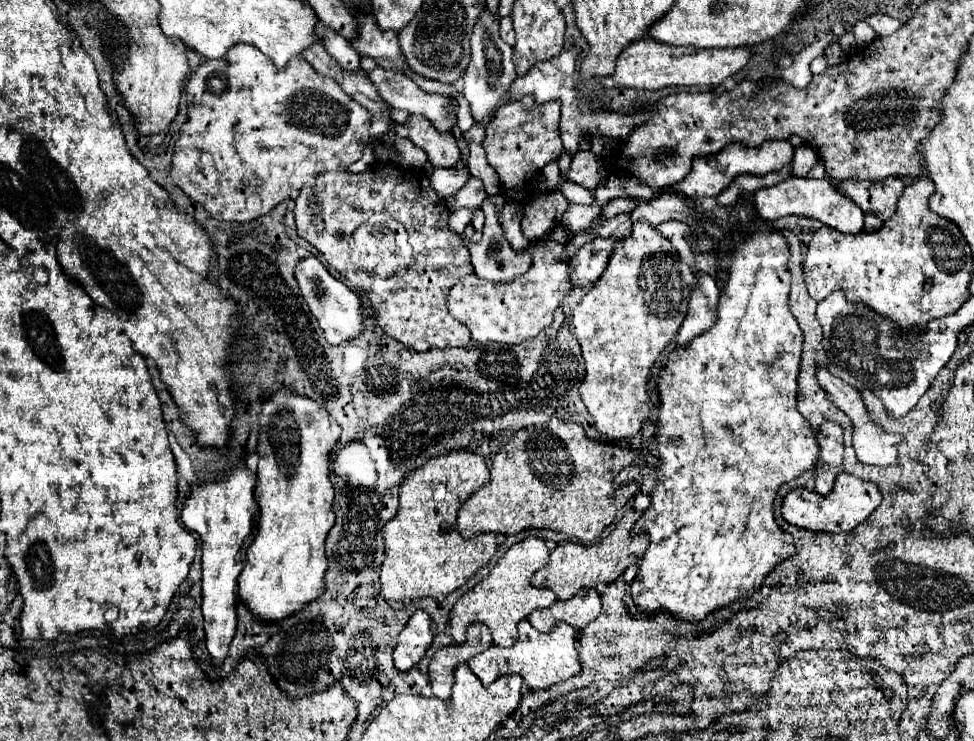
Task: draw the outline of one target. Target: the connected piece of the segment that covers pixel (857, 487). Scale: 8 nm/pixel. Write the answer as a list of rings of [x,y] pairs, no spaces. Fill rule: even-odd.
[[[840,472],[838,480],[834,484],[834,492],[830,496],[820,496],[816,492],[796,488],[792,490],[782,504],[782,516],[798,528],[812,530],[812,532],[828,532],[828,534],[838,534],[838,532],[850,532],[858,524],[862,524],[882,502],[882,494],[874,482],[864,482],[860,478],[854,478],[852,474]]]

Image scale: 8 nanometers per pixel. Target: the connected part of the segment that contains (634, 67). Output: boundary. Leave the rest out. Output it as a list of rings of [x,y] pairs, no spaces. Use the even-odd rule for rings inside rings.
[[[642,38],[620,54],[616,62],[616,74],[624,76],[624,84],[620,84],[622,88],[660,90],[666,86],[718,86],[728,76],[740,72],[748,64],[750,56],[752,52],[746,46],[698,50],[694,46],[670,46]]]

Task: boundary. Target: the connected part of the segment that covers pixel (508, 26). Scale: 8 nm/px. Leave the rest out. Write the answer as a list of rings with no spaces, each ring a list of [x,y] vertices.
[[[502,18],[500,20],[500,36],[506,44],[514,46],[514,28],[512,28],[512,20],[510,18]]]

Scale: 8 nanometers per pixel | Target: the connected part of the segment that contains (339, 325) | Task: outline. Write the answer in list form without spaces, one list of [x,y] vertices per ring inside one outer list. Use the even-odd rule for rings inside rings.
[[[308,256],[306,260],[302,260],[296,268],[296,280],[300,284],[304,300],[310,306],[310,312],[318,320],[320,328],[324,330],[326,340],[332,346],[338,346],[346,340],[354,340],[364,332],[364,318],[366,316],[364,316],[364,306],[362,306],[360,294],[354,288],[346,286],[344,282],[336,280],[318,258]]]

